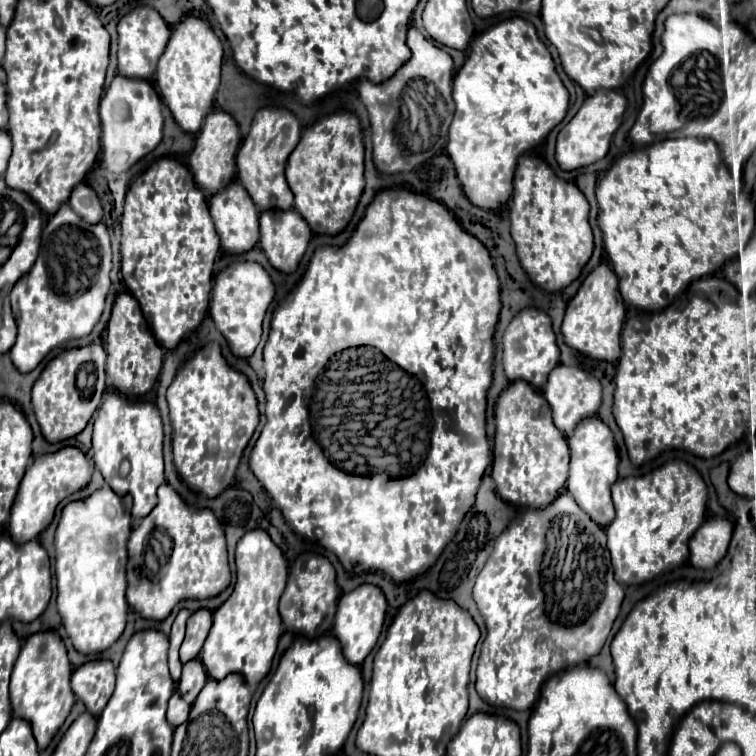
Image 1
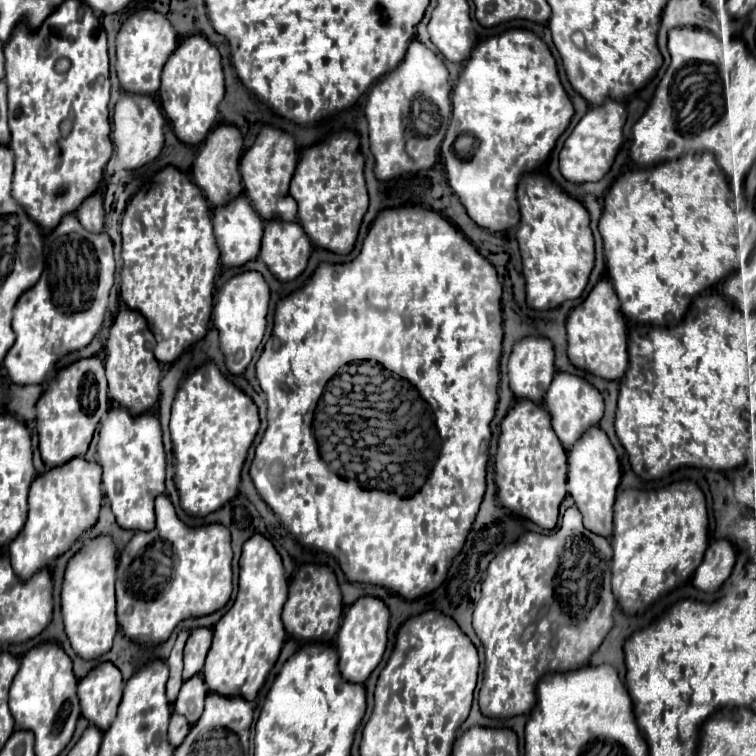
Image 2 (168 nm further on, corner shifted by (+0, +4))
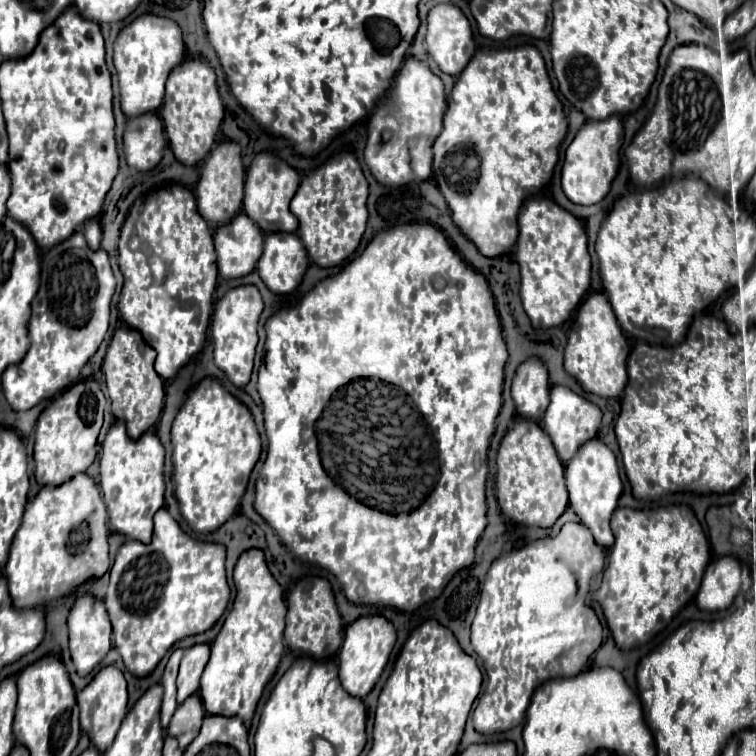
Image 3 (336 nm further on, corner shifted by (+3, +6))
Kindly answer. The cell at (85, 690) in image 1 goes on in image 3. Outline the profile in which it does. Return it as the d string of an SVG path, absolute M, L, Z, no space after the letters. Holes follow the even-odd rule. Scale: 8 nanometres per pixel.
M115 666L103 668L91 680L91 684L77 694L77 704L81 710L83 732L87 732L89 742L97 748L97 752L103 754L113 744L113 738L115 738L115 734L117 734L125 714L127 714L127 682L125 682L121 670L117 670Z

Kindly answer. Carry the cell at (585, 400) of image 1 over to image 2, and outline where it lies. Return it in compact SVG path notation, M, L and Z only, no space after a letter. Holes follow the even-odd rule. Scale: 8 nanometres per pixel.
M556 372L544 398L544 406L552 414L552 428L566 450L574 446L574 442L580 438L582 432L586 432L590 426L596 426L604 414L604 398L600 390L592 386L588 380L568 372Z

